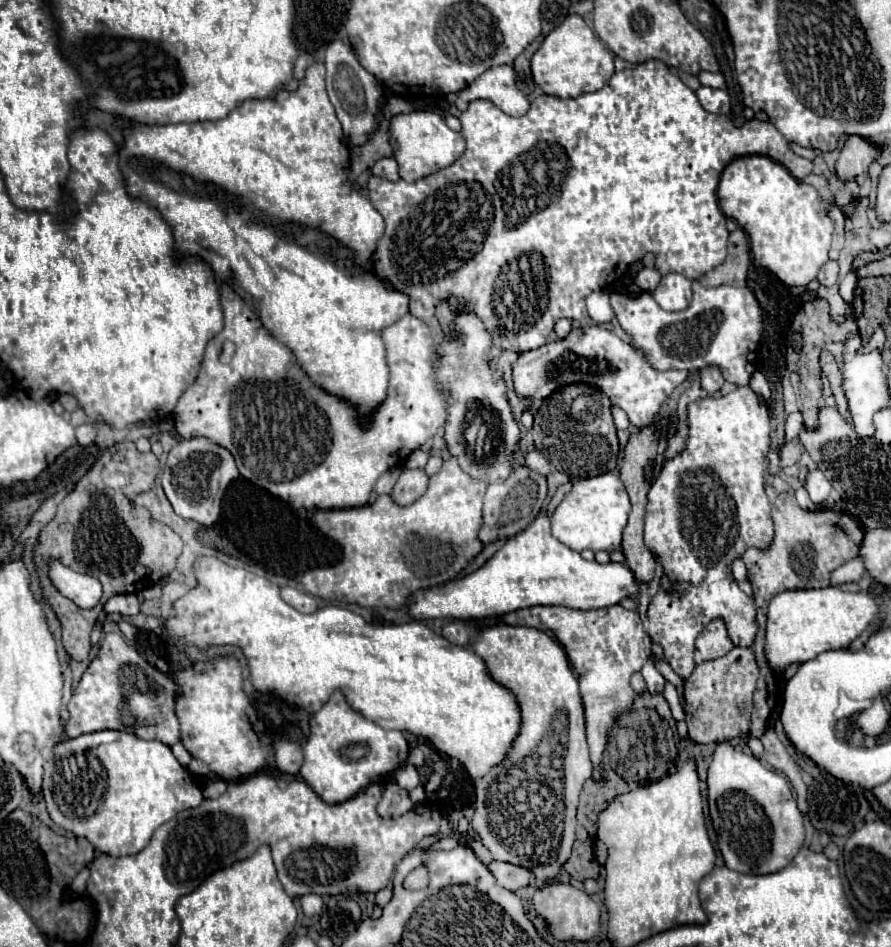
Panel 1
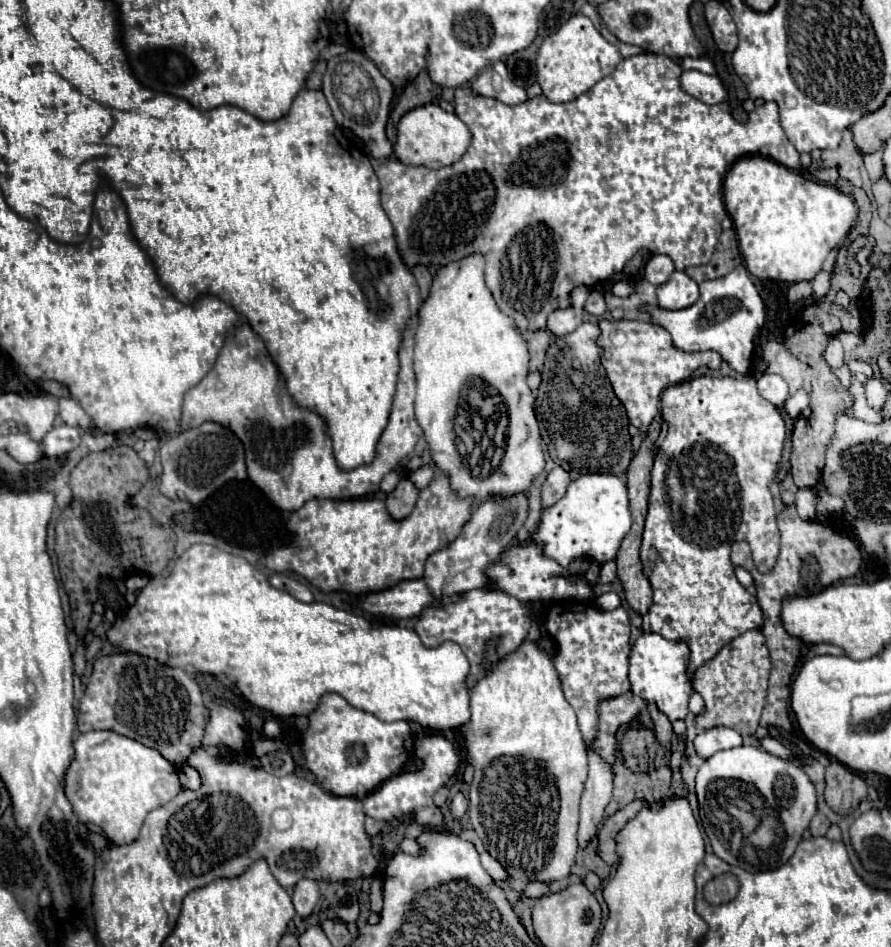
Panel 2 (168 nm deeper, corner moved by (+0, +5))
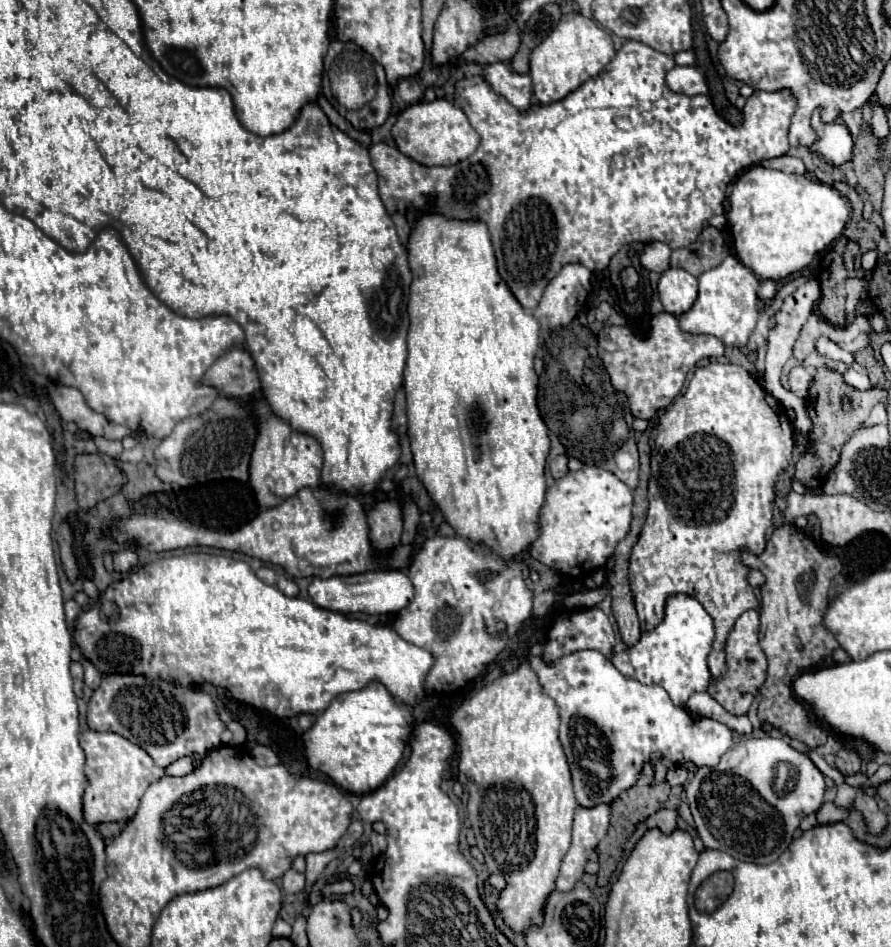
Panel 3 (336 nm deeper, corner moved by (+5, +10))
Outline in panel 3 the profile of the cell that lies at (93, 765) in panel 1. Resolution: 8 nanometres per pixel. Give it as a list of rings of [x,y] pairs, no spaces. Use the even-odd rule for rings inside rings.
[[[86,730],[80,734],[80,746],[86,752],[86,776],[90,786],[84,792],[84,818],[88,824],[98,826],[102,822],[130,820],[148,784],[164,776],[164,768],[158,768],[152,758],[136,744],[114,732]]]

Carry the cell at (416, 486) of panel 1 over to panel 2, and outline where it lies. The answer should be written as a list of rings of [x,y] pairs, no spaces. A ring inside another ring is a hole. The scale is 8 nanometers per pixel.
[[[403,477],[399,481],[399,485],[395,487],[395,491],[391,491],[387,495],[387,509],[389,509],[389,515],[393,519],[403,519],[411,513],[411,509],[415,507],[417,503],[417,497],[419,497],[419,489],[411,483],[409,477]]]

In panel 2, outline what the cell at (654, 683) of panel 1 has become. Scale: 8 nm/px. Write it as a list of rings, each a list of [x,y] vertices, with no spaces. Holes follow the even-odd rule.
[[[643,633],[635,643],[629,659],[629,681],[631,691],[645,701],[653,701],[659,711],[663,711],[671,721],[683,719],[689,709],[689,693],[693,691],[691,679],[687,675],[687,651],[679,643],[667,641],[655,633]]]

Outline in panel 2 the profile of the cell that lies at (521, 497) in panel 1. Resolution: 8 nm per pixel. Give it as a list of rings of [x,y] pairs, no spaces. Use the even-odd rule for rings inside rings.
[[[519,491],[513,495],[489,495],[473,513],[473,521],[463,527],[463,533],[451,545],[427,559],[423,579],[431,593],[441,599],[443,607],[425,607],[419,615],[415,631],[425,647],[437,647],[443,641],[465,645],[465,655],[471,663],[471,673],[467,677],[469,687],[473,687],[473,683],[483,675],[481,651],[489,637],[499,635],[503,639],[499,645],[499,655],[505,655],[519,647],[531,627],[525,603],[495,589],[483,573],[491,561],[497,561],[499,553],[513,541],[513,537],[517,537],[527,515],[529,491]]]

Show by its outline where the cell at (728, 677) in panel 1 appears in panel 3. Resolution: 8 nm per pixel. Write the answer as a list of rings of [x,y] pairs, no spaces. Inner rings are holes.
[[[746,610],[736,620],[736,624],[728,636],[728,642],[726,642],[728,672],[722,678],[716,678],[708,688],[708,694],[734,716],[748,714],[748,708],[750,708],[756,692],[760,690],[762,682],[766,680],[766,656],[758,644],[758,630],[760,630],[758,610]]]

